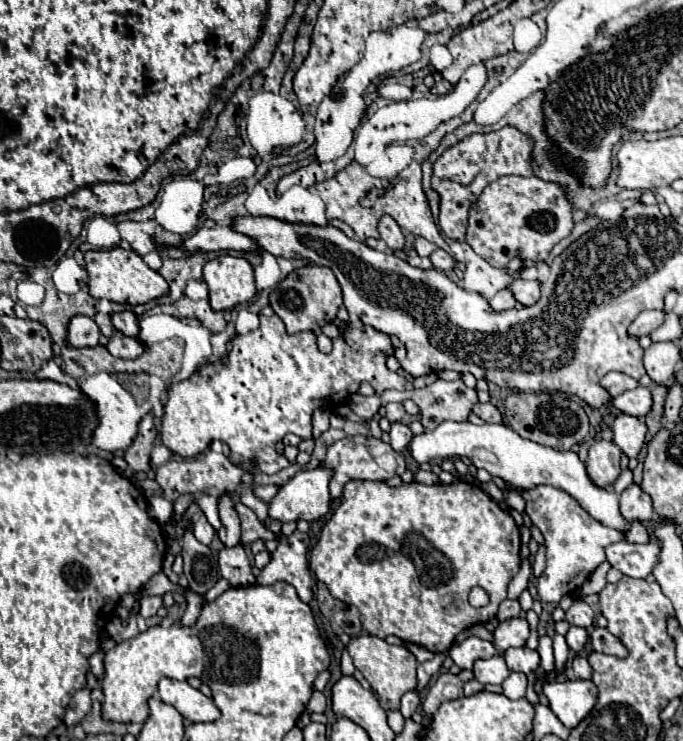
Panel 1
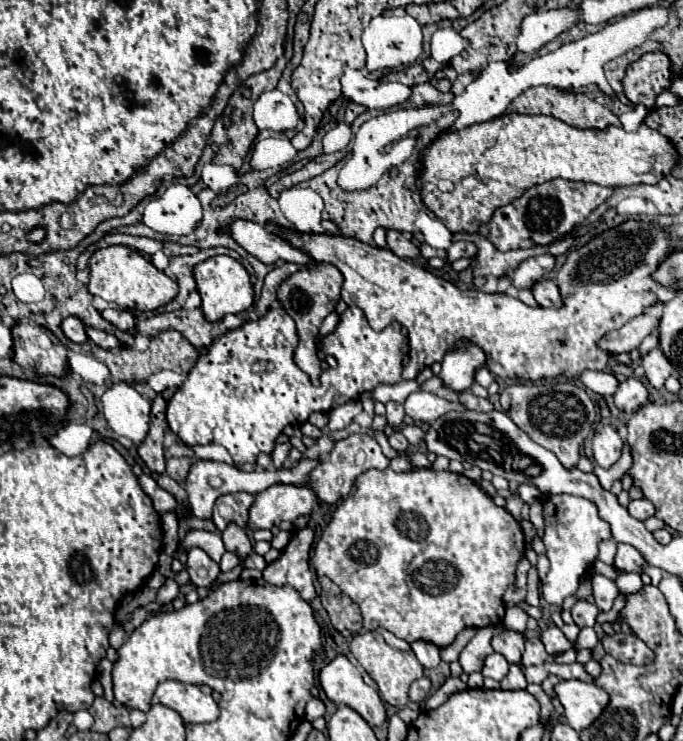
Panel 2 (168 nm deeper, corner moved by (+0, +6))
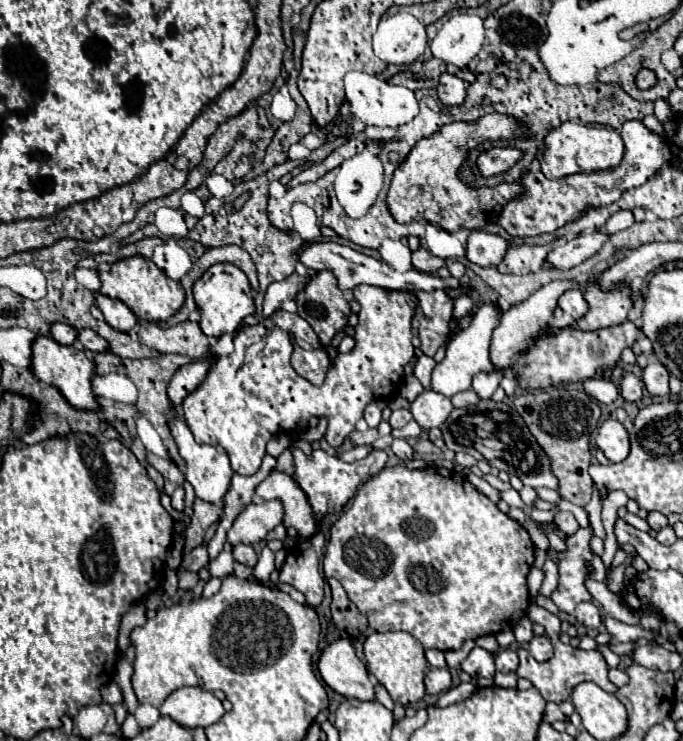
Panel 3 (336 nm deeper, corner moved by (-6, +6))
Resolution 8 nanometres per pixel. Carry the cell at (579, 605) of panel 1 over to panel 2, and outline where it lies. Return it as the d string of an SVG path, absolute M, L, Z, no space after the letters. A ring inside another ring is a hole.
M578 600L572 606L572 618L580 628L582 626L594 626L596 616L598 616L598 608L596 608L596 604L590 604L588 600Z

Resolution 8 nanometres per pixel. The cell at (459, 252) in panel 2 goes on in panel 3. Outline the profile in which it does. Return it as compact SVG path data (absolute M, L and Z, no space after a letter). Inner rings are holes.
M474 230L468 236L468 246L466 246L466 258L478 266L496 266L502 262L504 254L508 252L510 244L498 234L490 232L480 232Z

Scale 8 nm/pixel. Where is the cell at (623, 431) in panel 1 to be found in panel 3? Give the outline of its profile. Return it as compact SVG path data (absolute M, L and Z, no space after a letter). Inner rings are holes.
M580 528L574 536L566 540L568 550L558 554L560 556L560 562L558 562L560 584L552 592L552 602L558 606L560 612L572 614L576 604L592 600L592 596L584 588L584 580L588 576L586 562L592 560L590 536L592 536L592 528Z

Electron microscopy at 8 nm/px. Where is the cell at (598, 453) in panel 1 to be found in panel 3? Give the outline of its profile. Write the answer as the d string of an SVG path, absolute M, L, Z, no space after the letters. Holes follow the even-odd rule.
M616 418L604 420L598 430L596 446L606 454L606 458L610 462L622 462L630 450L630 440L628 440L626 428Z

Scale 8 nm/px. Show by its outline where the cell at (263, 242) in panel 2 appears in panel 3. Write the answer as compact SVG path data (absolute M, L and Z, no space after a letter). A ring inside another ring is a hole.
M316 242L316 244L306 244L300 252L300 260L320 272L320 270L330 270L336 280L338 280L338 288L340 290L352 290L360 284L368 284L368 286L378 286L378 288L384 288L384 290L412 290L412 292L418 292L418 290L424 290L424 292L432 292L432 290L464 290L464 292L470 292L472 288L468 284L460 284L456 278L440 278L440 276L434 276L434 274L424 274L424 272L418 272L418 270L408 270L408 272L398 272L394 268L390 268L386 262L380 262L380 260L374 260L366 254L360 254L348 246L342 246L342 244L336 244L336 242Z

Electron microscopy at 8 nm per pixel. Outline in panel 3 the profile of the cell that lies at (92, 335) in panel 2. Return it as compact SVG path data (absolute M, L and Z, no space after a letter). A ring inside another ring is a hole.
M90 328L80 330L78 340L84 350L92 350L92 352L106 352L108 350L108 344L104 344L104 340L100 340L100 336L96 336L96 332L92 332Z

